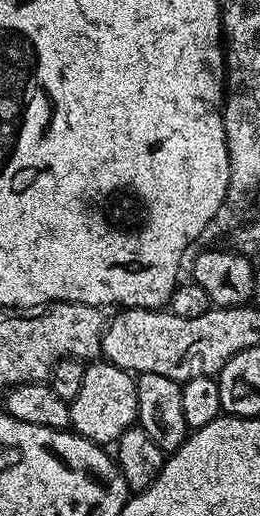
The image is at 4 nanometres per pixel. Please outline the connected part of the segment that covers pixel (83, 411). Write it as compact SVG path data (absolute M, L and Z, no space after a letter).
M104 359L86 364L83 371L83 384L79 395L69 402L69 423L72 432L102 447L112 446L123 435L123 431L137 425L137 383L134 374Z

